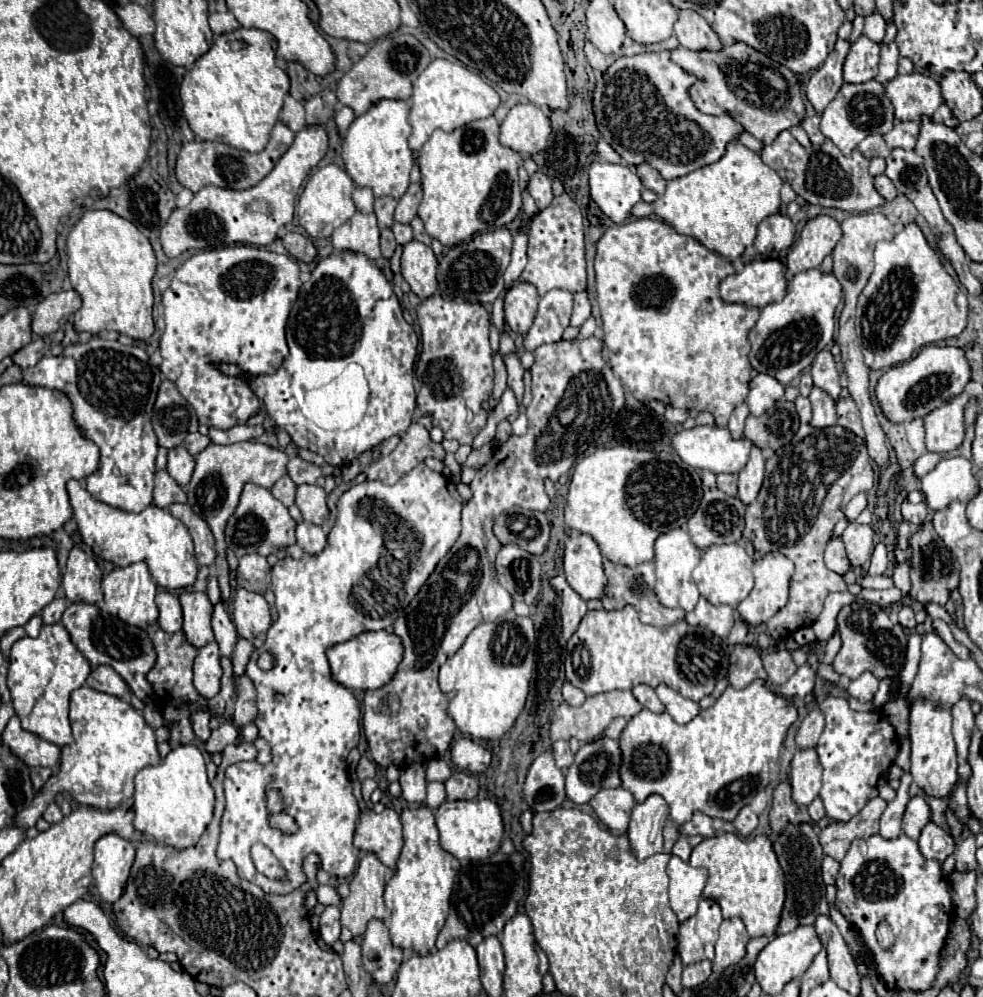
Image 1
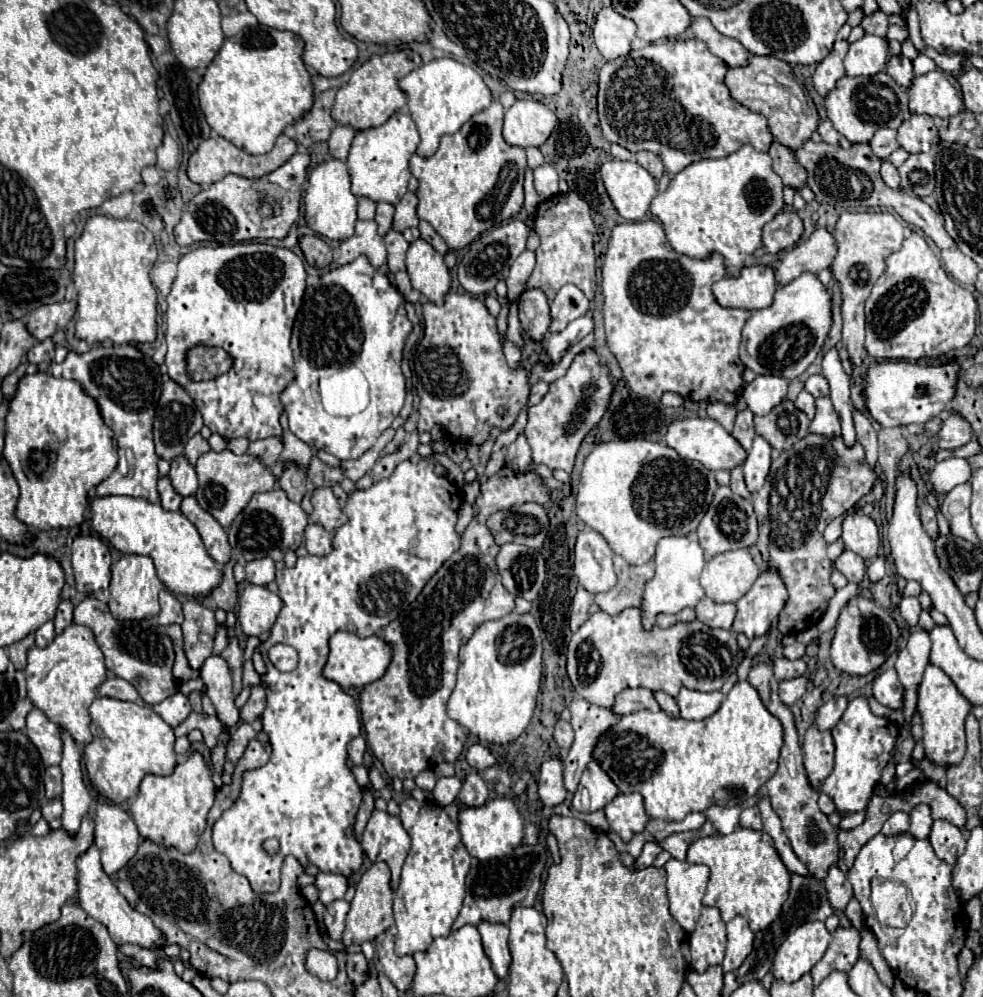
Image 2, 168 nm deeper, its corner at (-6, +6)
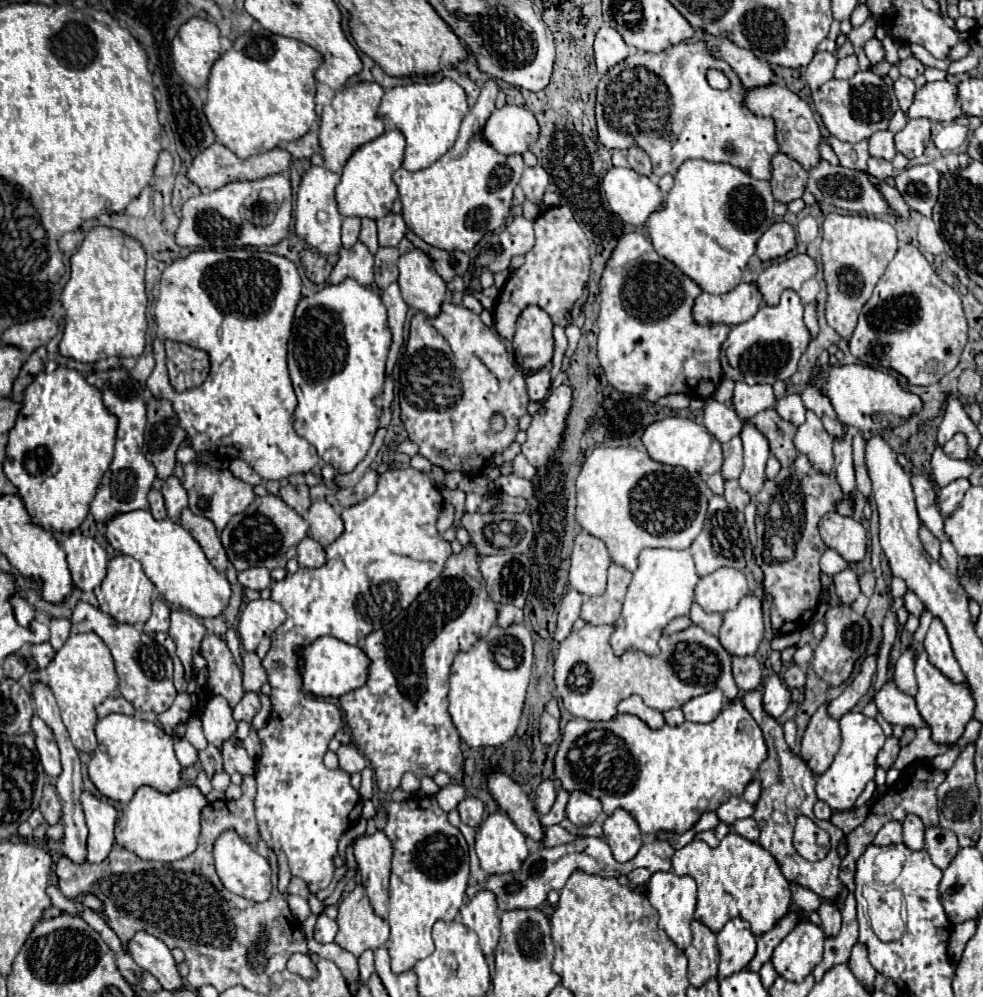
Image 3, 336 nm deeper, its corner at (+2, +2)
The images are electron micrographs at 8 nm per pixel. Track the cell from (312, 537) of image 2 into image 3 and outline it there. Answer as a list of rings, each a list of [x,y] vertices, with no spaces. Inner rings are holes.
[[[306,537],[304,541],[300,541],[298,545],[298,563],[300,567],[308,567],[308,569],[316,569],[316,567],[322,567],[326,561],[326,555],[324,555],[324,547]]]

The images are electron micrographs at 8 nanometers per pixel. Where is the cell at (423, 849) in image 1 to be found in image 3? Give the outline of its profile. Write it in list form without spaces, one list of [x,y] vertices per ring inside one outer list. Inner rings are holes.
[[[410,797],[402,803],[384,801],[386,813],[384,833],[392,843],[392,875],[390,875],[390,959],[392,971],[404,973],[414,967],[416,961],[426,959],[434,951],[430,937],[432,925],[438,919],[452,921],[462,903],[468,885],[468,845],[458,827],[450,825],[448,813],[444,813],[432,797]]]

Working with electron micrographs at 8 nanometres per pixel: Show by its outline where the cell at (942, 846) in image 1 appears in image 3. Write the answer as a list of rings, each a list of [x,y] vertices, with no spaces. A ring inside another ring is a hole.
[[[942,827],[926,829],[926,851],[930,853],[930,859],[938,869],[946,869],[954,855],[958,853],[958,849],[960,849],[958,839],[950,829]]]

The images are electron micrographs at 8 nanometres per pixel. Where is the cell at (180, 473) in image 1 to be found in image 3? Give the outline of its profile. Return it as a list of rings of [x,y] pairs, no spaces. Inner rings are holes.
[[[174,475],[168,477],[168,481],[164,481],[164,485],[162,485],[162,495],[164,495],[168,519],[178,521],[182,509],[188,507],[188,493],[186,493],[182,481],[176,479]]]

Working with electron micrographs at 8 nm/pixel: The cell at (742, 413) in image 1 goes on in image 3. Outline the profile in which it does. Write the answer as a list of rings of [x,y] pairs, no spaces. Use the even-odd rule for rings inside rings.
[[[734,437],[732,441],[724,443],[722,445],[722,451],[724,451],[724,463],[722,463],[722,477],[726,481],[730,479],[738,479],[740,473],[742,473],[742,441],[740,437]]]

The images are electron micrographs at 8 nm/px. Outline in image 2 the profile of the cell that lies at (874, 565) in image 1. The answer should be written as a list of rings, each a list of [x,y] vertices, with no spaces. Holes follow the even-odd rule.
[[[876,557],[876,559],[872,559],[872,563],[868,565],[868,579],[870,579],[872,583],[876,583],[876,581],[880,581],[880,579],[884,577],[884,571],[886,571],[886,561],[884,561],[884,557]]]

